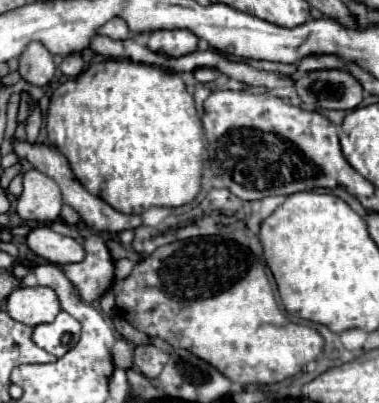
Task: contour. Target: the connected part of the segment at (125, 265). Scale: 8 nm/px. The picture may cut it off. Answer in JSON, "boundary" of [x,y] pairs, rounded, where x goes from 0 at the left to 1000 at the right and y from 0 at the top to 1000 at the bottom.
{"boundary":[[[325,640],[325,645],[309,645],[309,650],[303,650],[303,690],[309,690],[309,695],[335,690],[335,685],[346,680],[346,670],[351,670],[351,650],[346,650],[346,645]]]}

